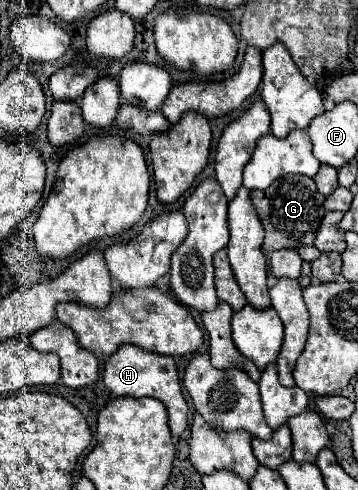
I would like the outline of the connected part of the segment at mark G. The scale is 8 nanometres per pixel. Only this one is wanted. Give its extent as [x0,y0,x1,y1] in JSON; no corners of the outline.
[251,174,325,252]

